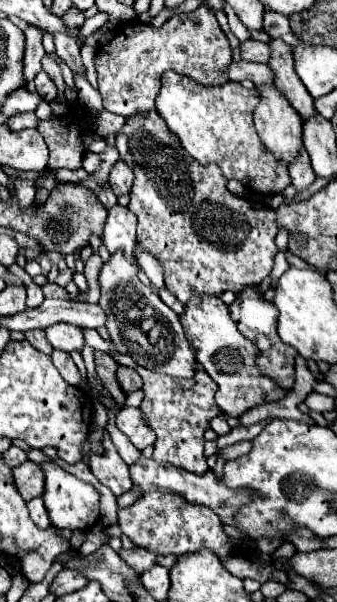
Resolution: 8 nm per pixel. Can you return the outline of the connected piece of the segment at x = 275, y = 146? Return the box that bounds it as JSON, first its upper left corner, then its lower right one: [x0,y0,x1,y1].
[254,85,302,161]

